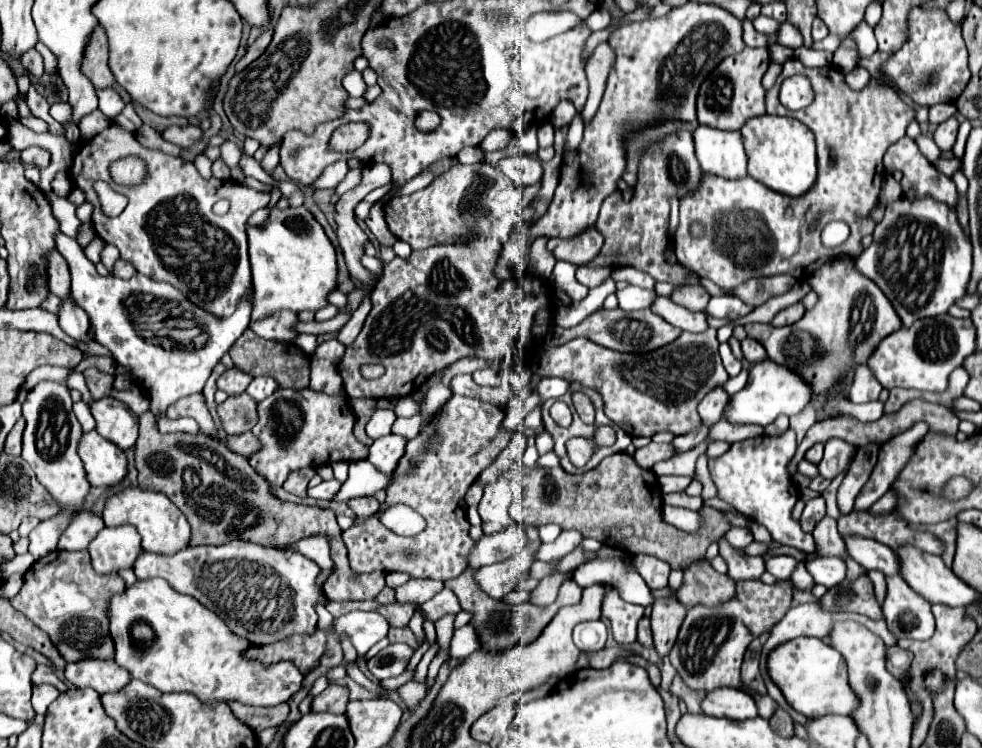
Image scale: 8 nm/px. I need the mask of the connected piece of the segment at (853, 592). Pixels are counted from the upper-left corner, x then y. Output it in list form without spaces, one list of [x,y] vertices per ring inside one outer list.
[[[866,574],[856,580],[844,580],[840,586],[828,588],[828,592],[820,598],[820,608],[824,612],[856,612],[864,614],[872,620],[882,618],[882,610],[874,598],[872,582]]]

